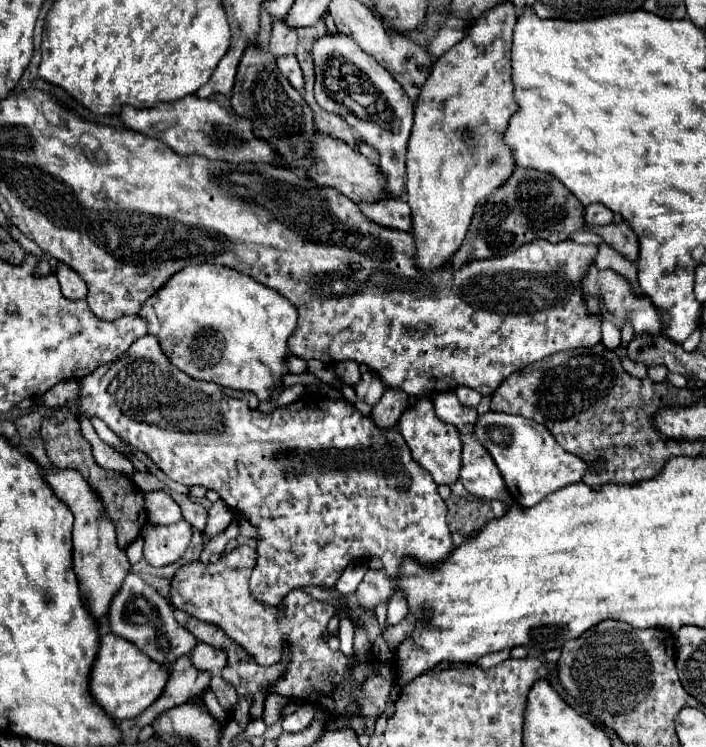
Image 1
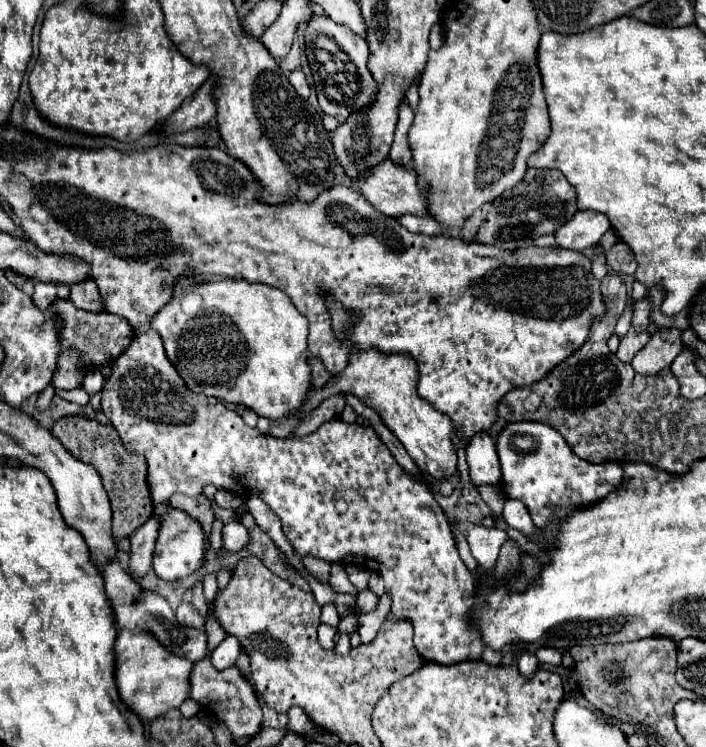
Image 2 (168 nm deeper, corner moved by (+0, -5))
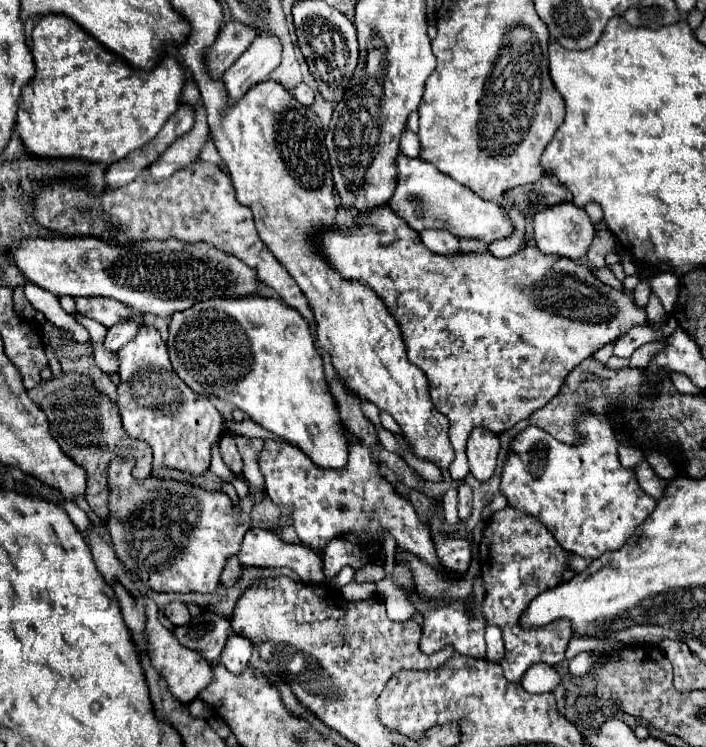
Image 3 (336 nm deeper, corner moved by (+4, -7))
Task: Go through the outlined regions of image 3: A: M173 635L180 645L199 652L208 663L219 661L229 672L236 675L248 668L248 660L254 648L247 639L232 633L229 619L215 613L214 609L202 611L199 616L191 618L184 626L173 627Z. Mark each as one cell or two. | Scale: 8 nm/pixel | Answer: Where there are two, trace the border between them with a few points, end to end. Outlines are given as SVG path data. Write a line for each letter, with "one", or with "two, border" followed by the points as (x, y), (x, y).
A: two, border (232, 634), (226, 639), (220, 651), (219, 660)

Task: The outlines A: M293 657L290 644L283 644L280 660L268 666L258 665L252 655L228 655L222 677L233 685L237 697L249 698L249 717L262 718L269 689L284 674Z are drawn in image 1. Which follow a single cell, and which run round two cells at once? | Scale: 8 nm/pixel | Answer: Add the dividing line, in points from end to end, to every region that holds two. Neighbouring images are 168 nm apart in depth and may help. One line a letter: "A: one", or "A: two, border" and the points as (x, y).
A: one

